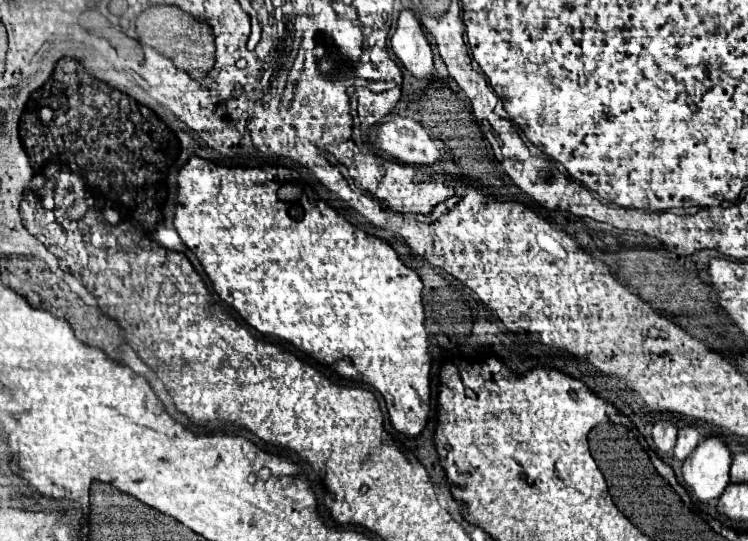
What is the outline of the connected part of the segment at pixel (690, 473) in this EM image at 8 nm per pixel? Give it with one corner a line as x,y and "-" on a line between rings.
708,437
688,455
682,465
686,485
694,491
698,501
706,503
718,499
730,483
732,455
720,437

